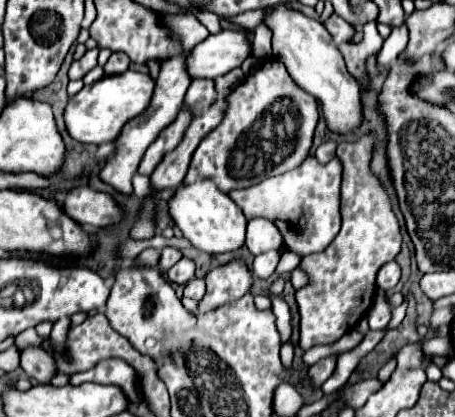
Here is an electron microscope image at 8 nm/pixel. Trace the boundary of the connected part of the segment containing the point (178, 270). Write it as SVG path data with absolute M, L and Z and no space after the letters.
M181 257L169 271L167 271L167 279L171 283L177 283L177 285L185 285L189 283L191 279L195 277L195 263L187 257Z

